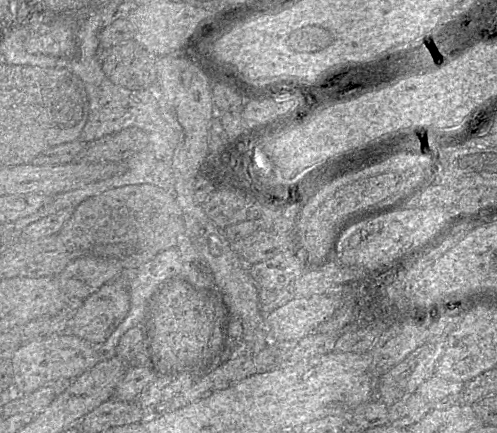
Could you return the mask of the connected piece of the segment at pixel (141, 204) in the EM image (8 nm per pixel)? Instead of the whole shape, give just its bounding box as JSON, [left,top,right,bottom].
[58,184,185,268]

